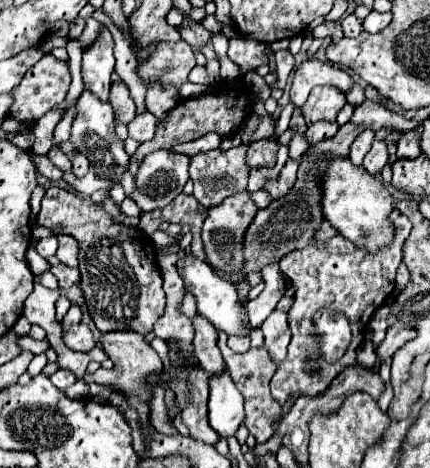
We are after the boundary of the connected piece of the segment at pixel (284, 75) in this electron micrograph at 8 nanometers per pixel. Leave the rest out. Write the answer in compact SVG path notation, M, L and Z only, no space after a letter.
M280 50L276 53L276 65L278 65L276 71L278 71L278 79L280 79L278 87L282 87L286 83L286 79L288 79L288 75L290 75L290 71L296 65L296 59L289 50Z

